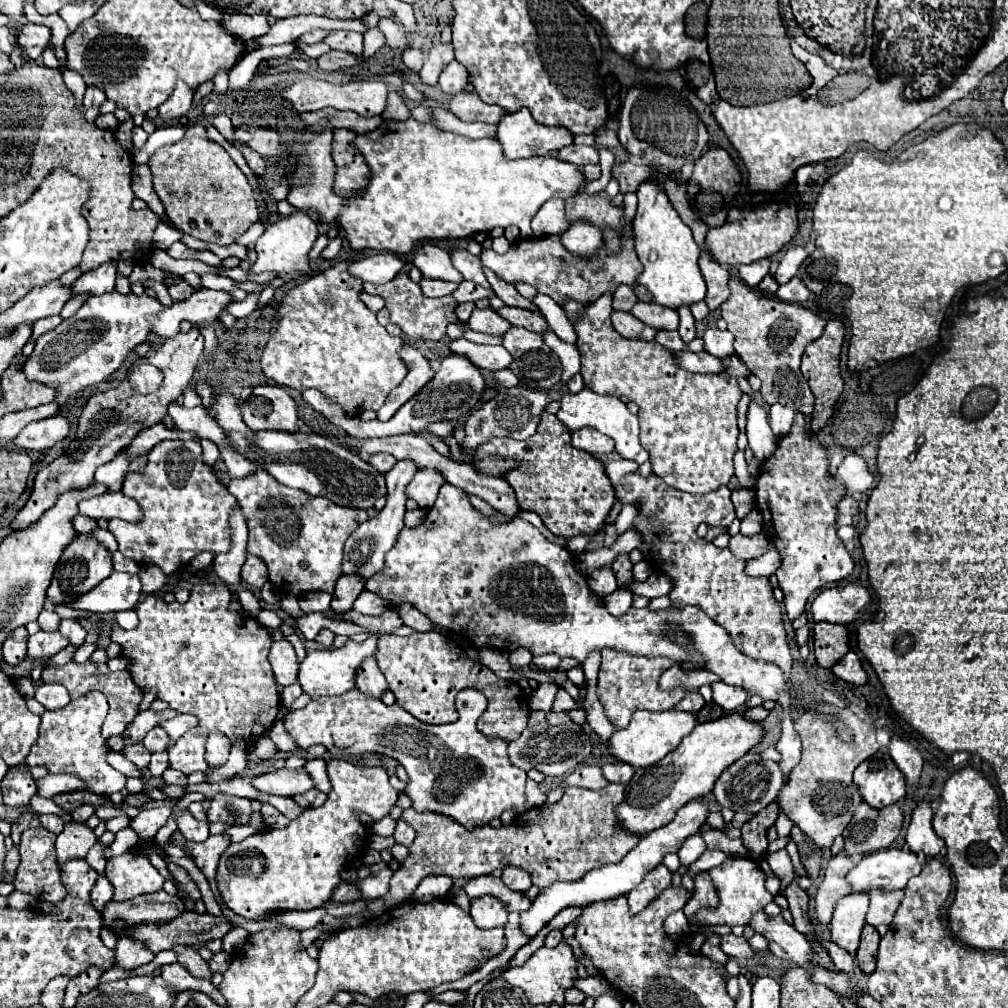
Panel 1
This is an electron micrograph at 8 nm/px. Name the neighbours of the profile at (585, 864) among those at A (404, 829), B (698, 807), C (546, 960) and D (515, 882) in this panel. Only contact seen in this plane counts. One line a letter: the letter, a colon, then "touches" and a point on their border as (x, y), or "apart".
A: touches (411, 827)
B: touches (595, 868)
C: apart
D: touches (521, 869)

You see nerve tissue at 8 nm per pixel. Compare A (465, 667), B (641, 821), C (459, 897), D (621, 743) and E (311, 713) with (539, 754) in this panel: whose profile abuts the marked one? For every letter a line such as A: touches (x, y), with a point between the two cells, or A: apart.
A: touches (523, 730)
B: apart
C: apart
D: apart
E: touches (512, 763)

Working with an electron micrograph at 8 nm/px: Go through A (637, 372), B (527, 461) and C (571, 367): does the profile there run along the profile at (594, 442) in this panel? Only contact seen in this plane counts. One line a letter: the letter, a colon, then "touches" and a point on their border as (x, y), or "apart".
A: apart
B: touches (580, 449)
C: apart

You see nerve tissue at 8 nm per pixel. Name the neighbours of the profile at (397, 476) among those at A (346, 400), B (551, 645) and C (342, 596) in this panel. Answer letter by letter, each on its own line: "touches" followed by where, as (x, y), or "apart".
A: apart
B: touches (385, 556)
C: touches (355, 574)

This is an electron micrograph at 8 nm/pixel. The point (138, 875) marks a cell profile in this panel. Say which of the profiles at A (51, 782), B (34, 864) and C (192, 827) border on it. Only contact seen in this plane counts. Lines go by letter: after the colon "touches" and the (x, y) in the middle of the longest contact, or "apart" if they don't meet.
A: apart
B: apart
C: apart

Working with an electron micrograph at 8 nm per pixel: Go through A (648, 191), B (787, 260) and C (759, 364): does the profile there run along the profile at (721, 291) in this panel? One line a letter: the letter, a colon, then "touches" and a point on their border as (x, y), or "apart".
A: touches (702, 275)
B: apart
C: touches (729, 291)

